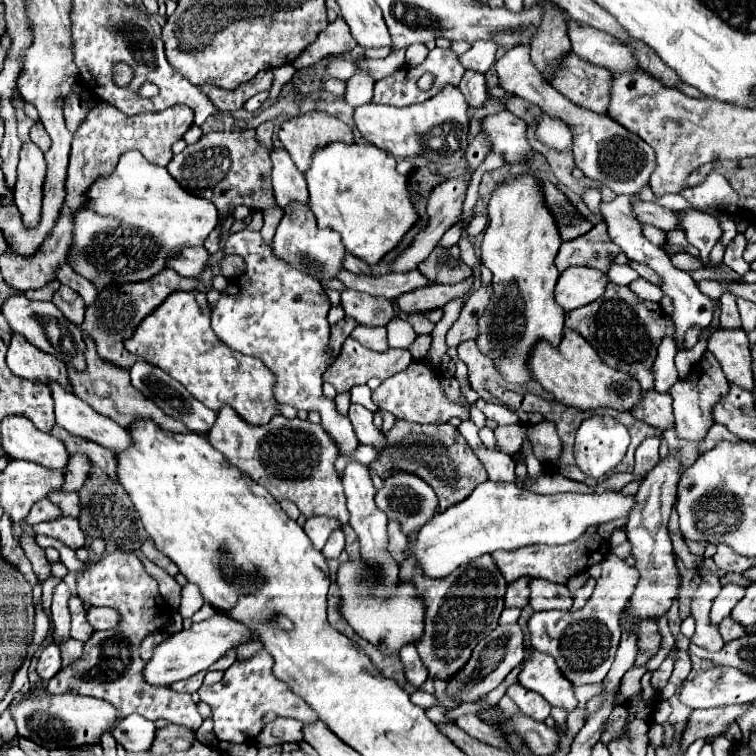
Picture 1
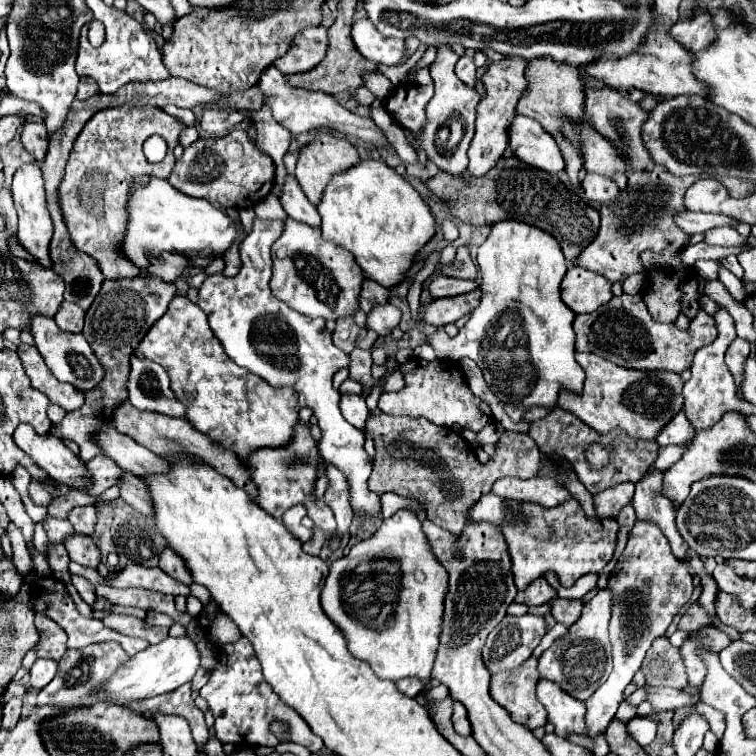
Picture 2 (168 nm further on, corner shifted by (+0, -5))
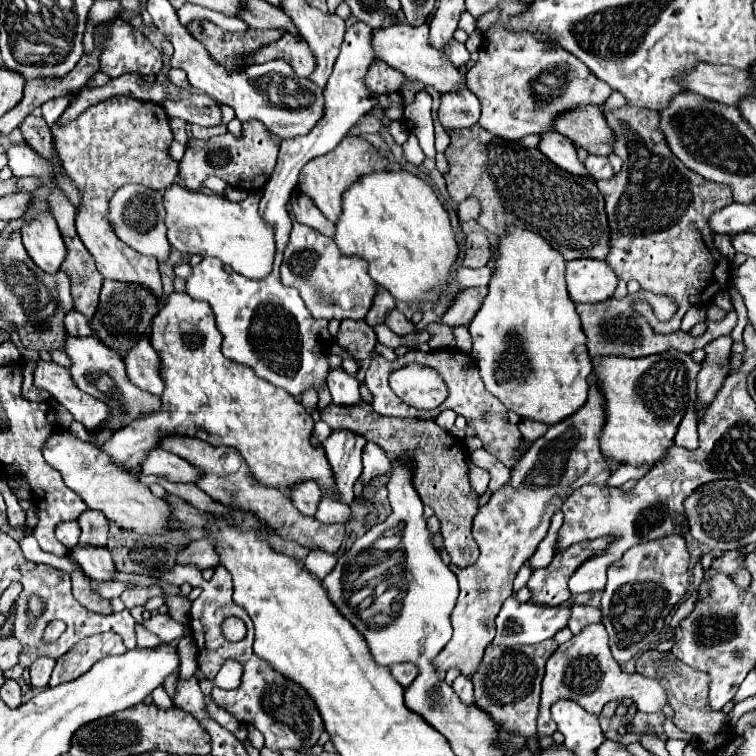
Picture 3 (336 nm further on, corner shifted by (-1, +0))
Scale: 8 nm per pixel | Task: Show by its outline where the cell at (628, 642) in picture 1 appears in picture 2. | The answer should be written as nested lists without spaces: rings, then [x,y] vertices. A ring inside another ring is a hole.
[[[635,521],[633,529],[629,531],[629,541],[617,559],[617,567],[611,573],[607,587],[613,593],[609,621],[609,641],[613,645],[613,671],[605,685],[601,685],[593,693],[593,697],[585,701],[585,721],[591,739],[609,727],[619,703],[623,701],[623,689],[639,671],[641,661],[649,651],[651,643],[657,637],[665,635],[673,617],[691,599],[693,575],[689,565],[685,565],[671,553],[669,541],[667,537],[663,537],[657,525],[647,521]]]

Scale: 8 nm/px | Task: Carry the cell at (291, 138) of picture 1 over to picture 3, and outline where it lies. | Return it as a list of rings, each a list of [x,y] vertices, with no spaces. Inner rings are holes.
[[[346,136],[334,150],[330,150],[324,156],[312,158],[302,170],[300,170],[300,180],[298,180],[298,190],[304,192],[306,196],[312,198],[312,202],[322,210],[322,214],[336,222],[336,216],[340,214],[340,196],[348,184],[358,180],[364,174],[376,172],[376,170],[386,170],[388,160],[378,154],[378,150],[368,144],[360,136]]]

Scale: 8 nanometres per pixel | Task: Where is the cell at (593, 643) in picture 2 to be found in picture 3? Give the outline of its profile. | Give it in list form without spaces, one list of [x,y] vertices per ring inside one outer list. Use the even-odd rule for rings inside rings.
[[[602,622],[588,624],[580,630],[580,634],[572,636],[568,642],[560,644],[556,652],[546,662],[546,676],[542,680],[542,700],[540,700],[540,716],[538,716],[538,734],[554,734],[556,724],[550,718],[550,704],[568,698],[578,702],[582,708],[586,708],[592,714],[600,714],[602,706],[610,700],[624,700],[630,698],[638,712],[654,714],[662,712],[664,706],[668,706],[668,692],[666,688],[652,678],[646,676],[628,676],[624,670],[618,668],[614,662],[610,648],[608,648],[608,634],[604,630]]]

